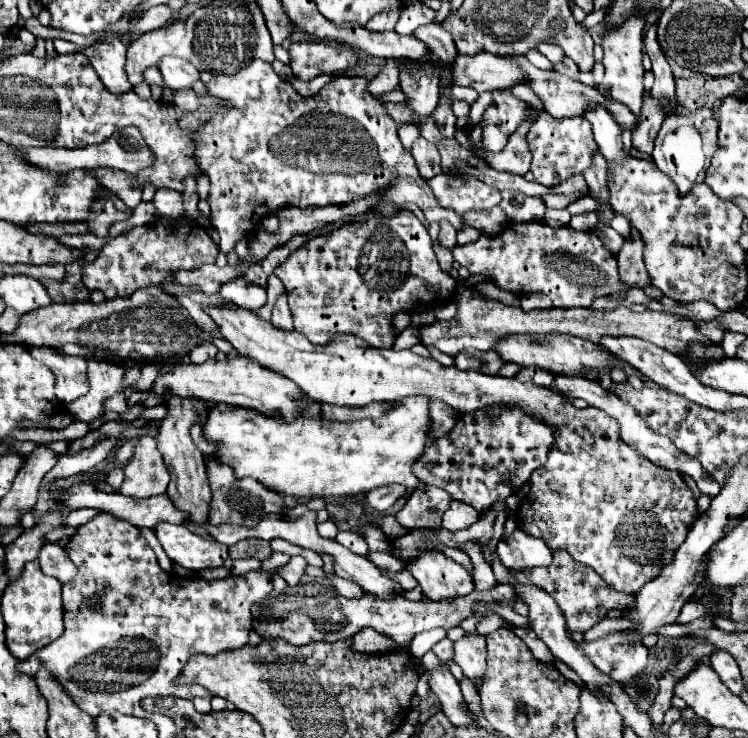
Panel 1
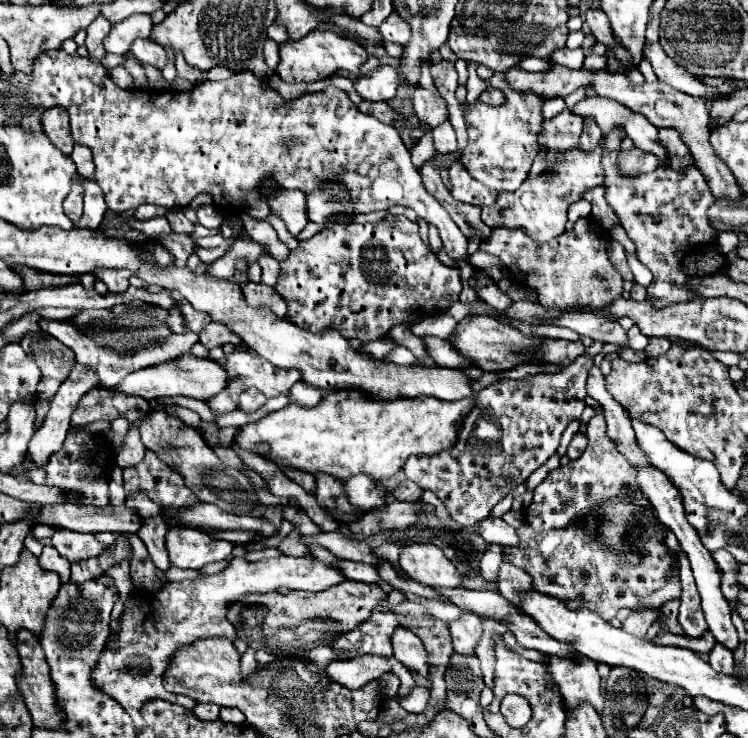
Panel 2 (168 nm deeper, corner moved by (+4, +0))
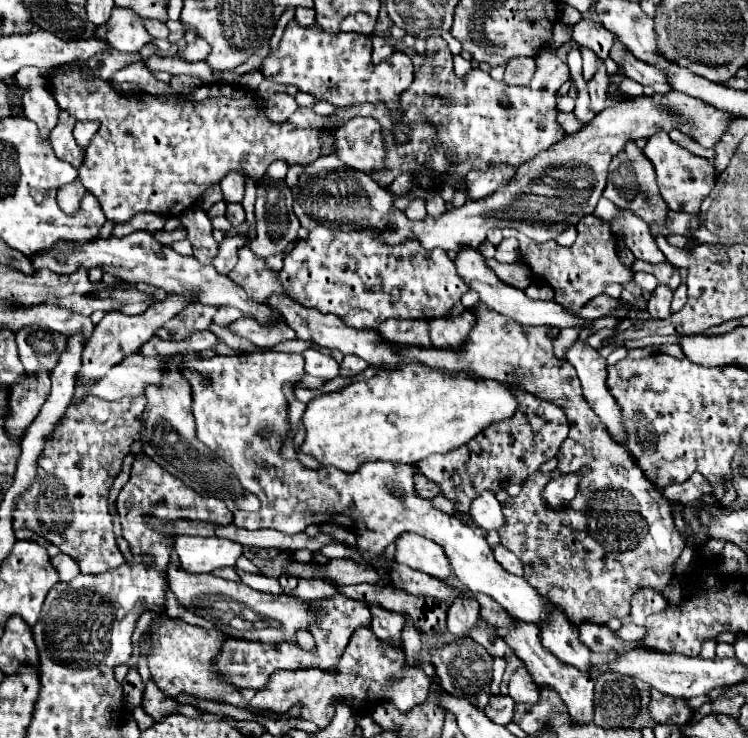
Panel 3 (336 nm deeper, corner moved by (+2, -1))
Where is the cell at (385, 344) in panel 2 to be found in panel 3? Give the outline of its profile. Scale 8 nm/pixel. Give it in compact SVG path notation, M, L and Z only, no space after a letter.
M347 354L341 362L341 376L353 376L357 372L363 372L367 368L367 362L363 362L359 356Z

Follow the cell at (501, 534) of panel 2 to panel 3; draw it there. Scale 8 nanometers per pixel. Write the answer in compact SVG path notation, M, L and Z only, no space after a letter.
M491 492L481 494L479 498L475 498L475 502L471 504L471 518L485 532L491 532L491 530L499 532L505 526L503 508L497 502L495 494L491 494Z

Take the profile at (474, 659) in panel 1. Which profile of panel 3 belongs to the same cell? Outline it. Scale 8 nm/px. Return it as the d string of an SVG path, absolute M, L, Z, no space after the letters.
M459 600L449 606L447 612L447 628L455 638L465 636L471 628L475 628L479 620L479 604L471 600Z

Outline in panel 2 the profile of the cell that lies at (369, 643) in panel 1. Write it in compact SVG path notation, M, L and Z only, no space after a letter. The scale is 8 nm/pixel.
M319 645L319 647L315 647L315 649L311 649L309 653L307 653L307 657L319 667L321 674L323 675L325 672L325 667L335 659L335 651L333 651L333 647L329 647L329 645Z

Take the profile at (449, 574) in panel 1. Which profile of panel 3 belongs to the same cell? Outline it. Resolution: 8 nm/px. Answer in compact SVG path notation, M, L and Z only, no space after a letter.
M401 534L395 542L395 560L413 570L421 570L433 578L445 580L451 574L451 564L441 546L435 542L417 536L417 534Z

